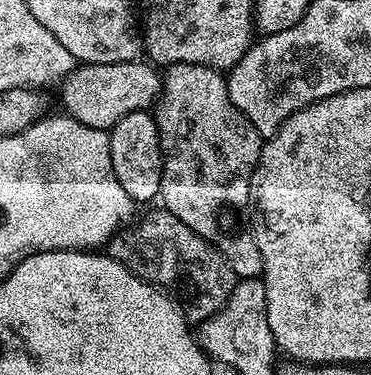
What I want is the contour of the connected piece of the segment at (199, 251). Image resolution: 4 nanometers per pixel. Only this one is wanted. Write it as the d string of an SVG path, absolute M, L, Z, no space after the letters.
M163 209L142 215L139 216L140 224L138 219L131 229L121 230L112 236L111 254L142 281L169 295L189 324L207 324L208 319L217 315L232 296L238 282L236 274L218 248L194 233L194 229L182 225L178 217Z

